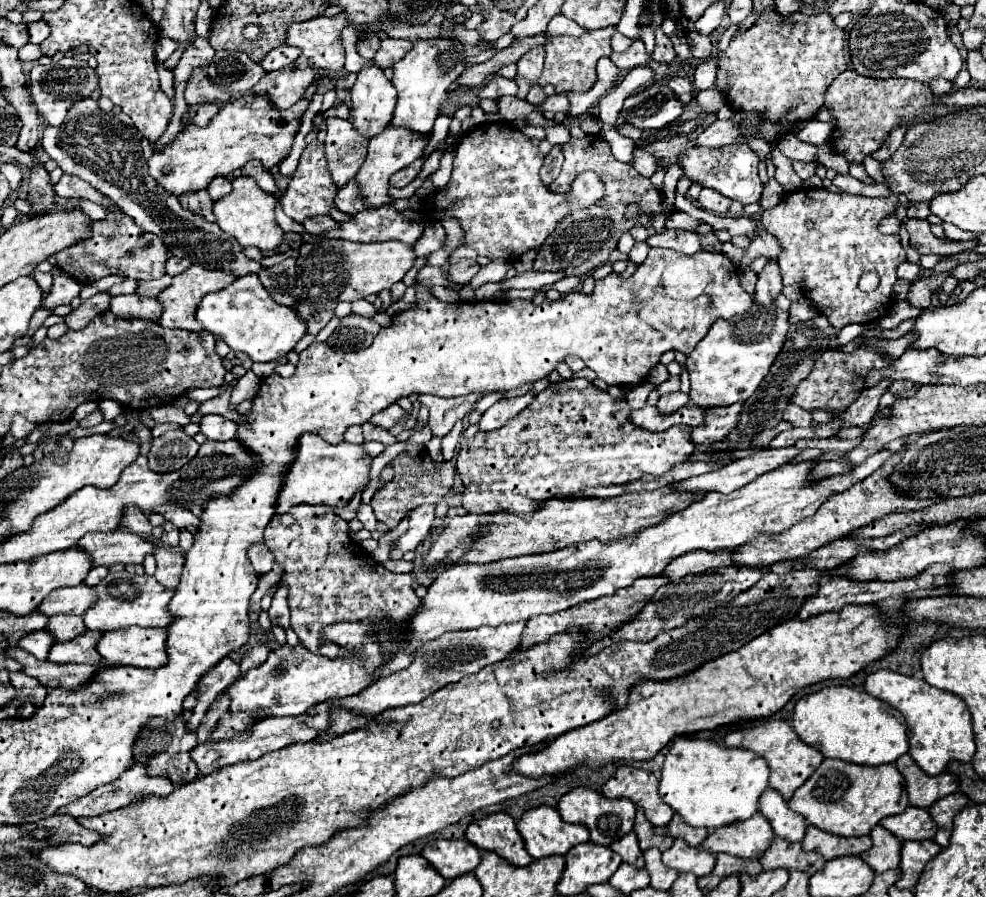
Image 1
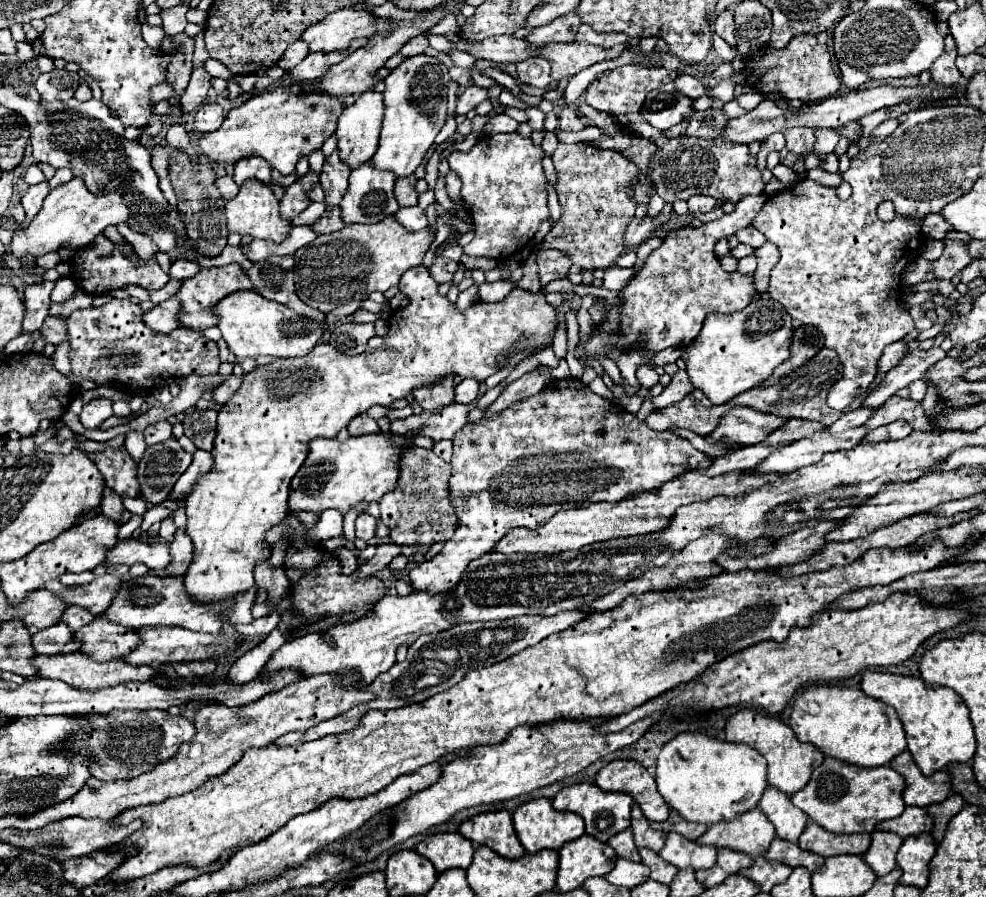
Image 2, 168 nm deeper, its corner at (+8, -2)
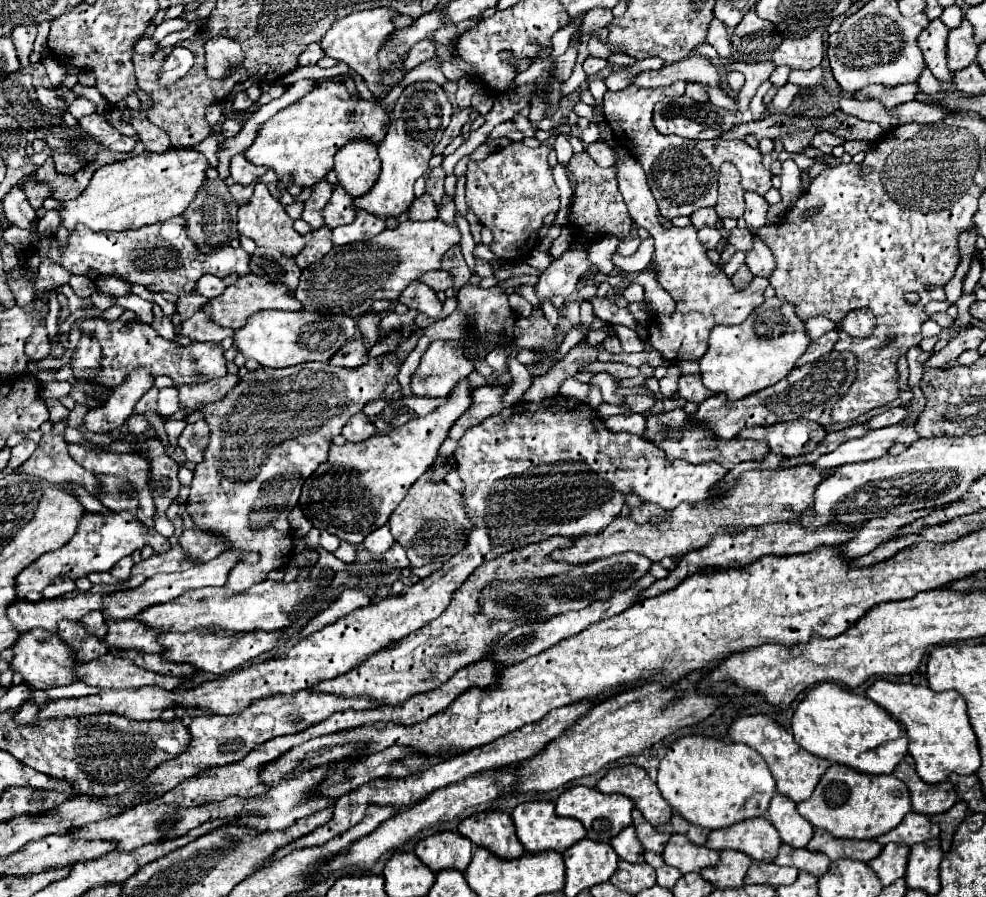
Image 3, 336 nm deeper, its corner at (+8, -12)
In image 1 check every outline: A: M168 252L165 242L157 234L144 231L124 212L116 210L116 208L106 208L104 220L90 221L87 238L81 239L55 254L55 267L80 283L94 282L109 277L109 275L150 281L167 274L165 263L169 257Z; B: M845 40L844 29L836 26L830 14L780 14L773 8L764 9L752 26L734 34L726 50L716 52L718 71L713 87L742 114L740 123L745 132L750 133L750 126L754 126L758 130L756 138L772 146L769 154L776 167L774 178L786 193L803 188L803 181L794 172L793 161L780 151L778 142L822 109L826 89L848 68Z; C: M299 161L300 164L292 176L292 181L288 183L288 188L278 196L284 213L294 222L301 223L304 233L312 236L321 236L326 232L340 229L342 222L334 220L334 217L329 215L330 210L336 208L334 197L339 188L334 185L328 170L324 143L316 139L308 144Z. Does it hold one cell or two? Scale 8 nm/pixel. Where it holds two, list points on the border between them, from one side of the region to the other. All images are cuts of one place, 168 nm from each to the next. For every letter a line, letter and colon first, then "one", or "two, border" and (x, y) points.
A: one
B: one
C: two, border (328, 215), (314, 215), (306, 217), (300, 222)

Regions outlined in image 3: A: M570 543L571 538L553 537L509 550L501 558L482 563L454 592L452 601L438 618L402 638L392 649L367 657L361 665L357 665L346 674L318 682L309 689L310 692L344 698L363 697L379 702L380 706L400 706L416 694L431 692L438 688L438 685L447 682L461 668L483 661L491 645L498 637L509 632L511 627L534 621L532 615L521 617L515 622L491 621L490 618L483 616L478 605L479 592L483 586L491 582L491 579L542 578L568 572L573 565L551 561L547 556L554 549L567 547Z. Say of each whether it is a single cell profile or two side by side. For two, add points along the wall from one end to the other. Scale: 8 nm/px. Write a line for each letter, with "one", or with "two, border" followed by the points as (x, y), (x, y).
A: one

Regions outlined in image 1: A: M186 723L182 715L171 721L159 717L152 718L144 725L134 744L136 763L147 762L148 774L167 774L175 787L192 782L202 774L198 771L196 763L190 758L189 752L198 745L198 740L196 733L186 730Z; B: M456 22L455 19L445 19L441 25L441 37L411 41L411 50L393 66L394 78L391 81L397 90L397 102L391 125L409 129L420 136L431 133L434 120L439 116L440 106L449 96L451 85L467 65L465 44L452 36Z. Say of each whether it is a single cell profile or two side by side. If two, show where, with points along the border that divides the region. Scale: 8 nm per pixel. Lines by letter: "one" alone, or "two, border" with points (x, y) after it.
A: one
B: one

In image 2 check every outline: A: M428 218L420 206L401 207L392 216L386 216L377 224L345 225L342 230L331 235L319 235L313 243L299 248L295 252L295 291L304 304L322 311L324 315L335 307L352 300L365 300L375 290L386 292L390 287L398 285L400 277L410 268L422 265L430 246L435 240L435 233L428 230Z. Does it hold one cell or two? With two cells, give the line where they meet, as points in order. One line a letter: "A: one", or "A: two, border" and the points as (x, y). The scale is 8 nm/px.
A: two, border (393, 214), (410, 231), (426, 228)

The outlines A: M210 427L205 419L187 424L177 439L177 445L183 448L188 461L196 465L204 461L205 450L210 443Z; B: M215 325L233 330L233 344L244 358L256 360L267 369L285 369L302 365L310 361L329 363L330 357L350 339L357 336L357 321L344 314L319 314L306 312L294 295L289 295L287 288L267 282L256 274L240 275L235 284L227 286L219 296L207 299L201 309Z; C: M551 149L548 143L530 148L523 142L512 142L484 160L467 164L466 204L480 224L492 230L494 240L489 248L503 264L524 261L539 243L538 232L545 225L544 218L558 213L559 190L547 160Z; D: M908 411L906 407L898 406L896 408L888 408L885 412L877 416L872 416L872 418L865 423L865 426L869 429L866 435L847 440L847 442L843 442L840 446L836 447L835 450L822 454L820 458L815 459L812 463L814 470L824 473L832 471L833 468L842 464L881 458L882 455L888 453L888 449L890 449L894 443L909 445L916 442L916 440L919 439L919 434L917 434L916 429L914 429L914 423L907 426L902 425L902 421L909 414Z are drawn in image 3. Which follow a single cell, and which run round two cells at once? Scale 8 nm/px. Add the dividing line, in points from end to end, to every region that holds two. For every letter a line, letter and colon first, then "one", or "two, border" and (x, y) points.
A: one
B: two, border (302, 309), (260, 309), (252, 313), (240, 327), (233, 331)
C: one
D: two, border (901, 423), (898, 422), (869, 430)

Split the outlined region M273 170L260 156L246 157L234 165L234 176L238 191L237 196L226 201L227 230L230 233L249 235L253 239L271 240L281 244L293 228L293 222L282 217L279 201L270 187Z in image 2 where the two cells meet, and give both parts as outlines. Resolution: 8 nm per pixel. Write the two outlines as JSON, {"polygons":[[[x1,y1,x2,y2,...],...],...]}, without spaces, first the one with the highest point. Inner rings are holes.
{"polygons":[[[260,156,246,157,246,159,238,160,234,165,234,176,237,186,242,185,249,178,255,178,262,183,271,183,273,170,266,160]],[[249,178,238,186,237,196,226,201,225,212,229,233,248,234,253,239,271,240,276,244,281,244,290,235,293,228,293,222,280,214,279,201,270,183,262,183,255,178]]]}

